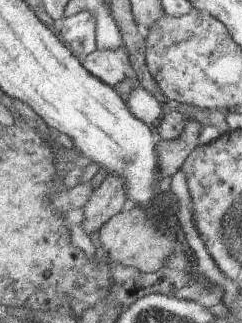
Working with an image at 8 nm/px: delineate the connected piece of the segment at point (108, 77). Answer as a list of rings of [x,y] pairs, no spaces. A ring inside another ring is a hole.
[[[125,48],[122,50],[97,50],[83,62],[87,71],[111,87],[116,87],[132,74],[130,59]]]

